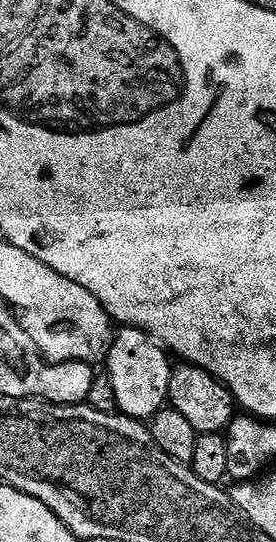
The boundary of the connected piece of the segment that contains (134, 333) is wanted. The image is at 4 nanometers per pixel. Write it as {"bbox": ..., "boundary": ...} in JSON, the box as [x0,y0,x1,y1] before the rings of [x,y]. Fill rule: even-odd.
{"bbox":[105,326,171,421],"boundary":[[[120,326],[105,352],[105,378],[115,394],[115,406],[130,419],[149,421],[167,403],[171,363],[164,348],[135,327]]]}

